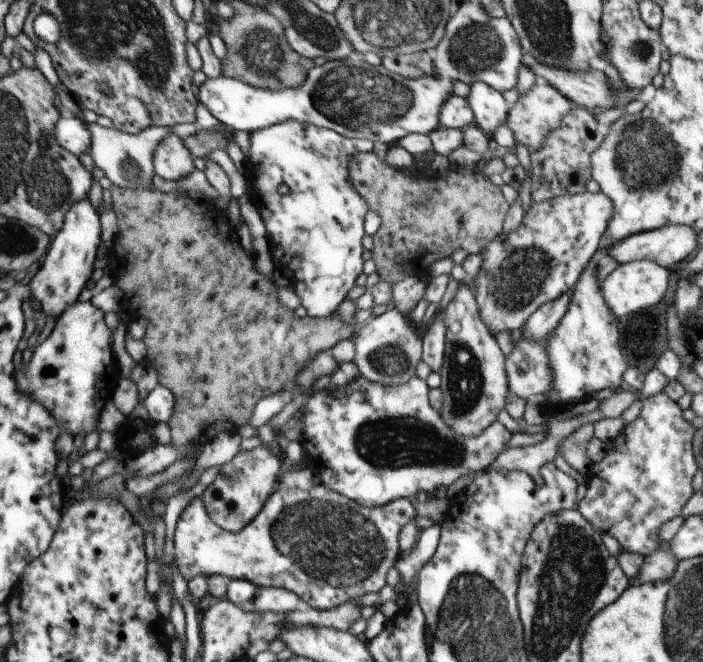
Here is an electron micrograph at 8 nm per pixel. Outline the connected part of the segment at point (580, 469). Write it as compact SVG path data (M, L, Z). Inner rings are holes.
M594 422L581 425L558 443L561 445L561 456L579 475L585 474L587 466L590 464L584 446L587 439L593 434L593 425Z

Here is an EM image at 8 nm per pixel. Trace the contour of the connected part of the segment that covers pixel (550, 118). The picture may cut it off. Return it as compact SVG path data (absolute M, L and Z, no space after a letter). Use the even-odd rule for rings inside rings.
M536 81L533 85L531 85L531 88L528 91L518 95L517 101L508 107L509 109L506 116L506 125L513 134L514 142L515 144L519 143L521 146L525 146L529 154L531 154L542 148L546 137L554 129L560 128L562 119L566 116L567 113L570 112L571 108L573 108L573 103L570 99L561 94L559 90L552 87L549 83Z

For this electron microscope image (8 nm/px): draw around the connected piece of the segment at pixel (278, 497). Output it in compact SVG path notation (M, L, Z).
M321 485L308 491L282 488L270 494L262 509L240 532L225 530L211 518L203 494L192 498L182 510L174 533L175 565L189 582L199 575L225 575L230 579L250 582L259 588L281 587L296 594L314 609L330 609L367 592L377 592L385 584L385 572L393 566L401 552L398 532L417 516L409 499L395 499L380 507L367 508L345 495Z

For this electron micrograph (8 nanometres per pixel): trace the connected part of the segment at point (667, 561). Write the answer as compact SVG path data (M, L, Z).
M669 548L659 549L643 558L638 577L631 584L668 580L678 562Z

